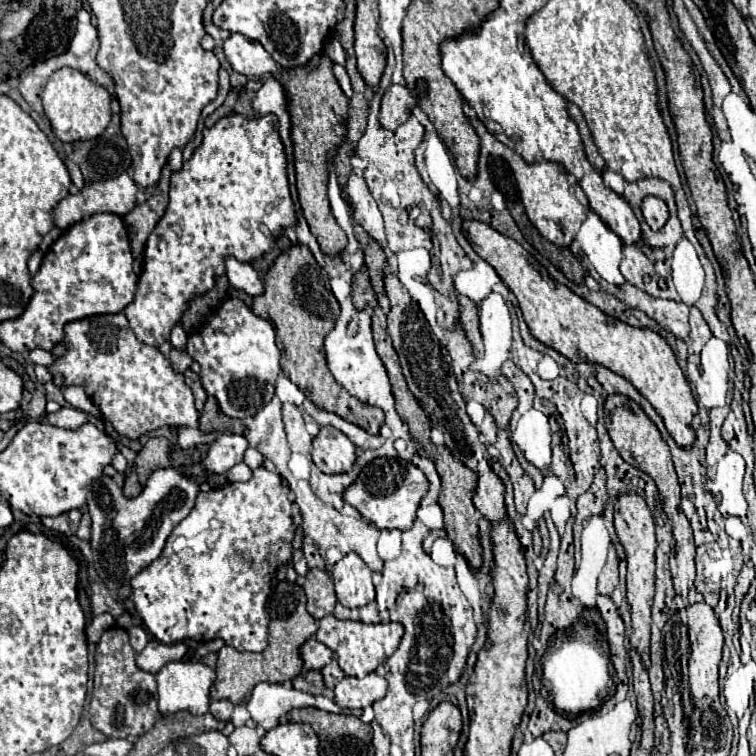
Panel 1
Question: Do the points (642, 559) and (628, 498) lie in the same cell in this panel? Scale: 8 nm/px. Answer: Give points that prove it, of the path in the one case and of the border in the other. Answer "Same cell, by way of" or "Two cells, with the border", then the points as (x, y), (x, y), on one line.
Same cell, by way of (641, 546), (628, 518)

